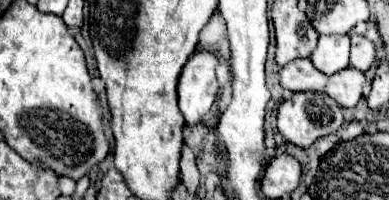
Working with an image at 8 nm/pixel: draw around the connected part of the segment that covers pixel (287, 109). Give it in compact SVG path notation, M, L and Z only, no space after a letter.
M298 91L290 99L282 101L278 107L278 131L298 147L310 147L316 139L336 133L342 125L344 117L336 101L326 93L312 93L312 91Z

